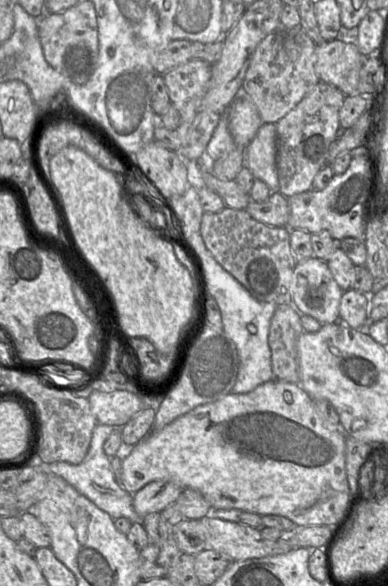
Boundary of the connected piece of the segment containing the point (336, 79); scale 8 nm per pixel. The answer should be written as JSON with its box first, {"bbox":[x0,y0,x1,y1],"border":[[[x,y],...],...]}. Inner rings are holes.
{"bbox":[315,39,364,95],"border":[[[334,39],[316,45],[315,72],[320,81],[333,85],[344,95],[357,94],[360,70],[364,57],[357,44]]]}

